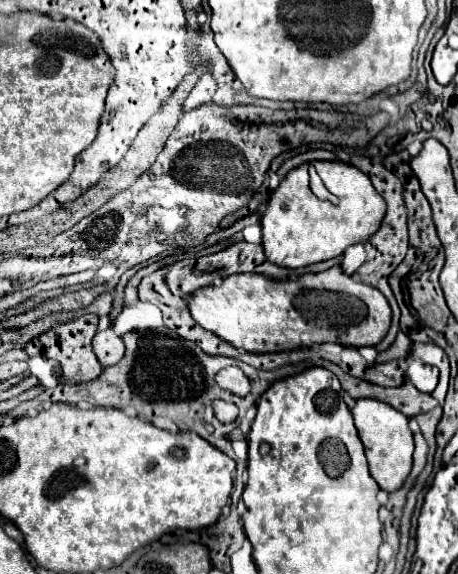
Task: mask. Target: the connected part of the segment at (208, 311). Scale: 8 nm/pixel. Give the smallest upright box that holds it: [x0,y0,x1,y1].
[189,266,391,352]

